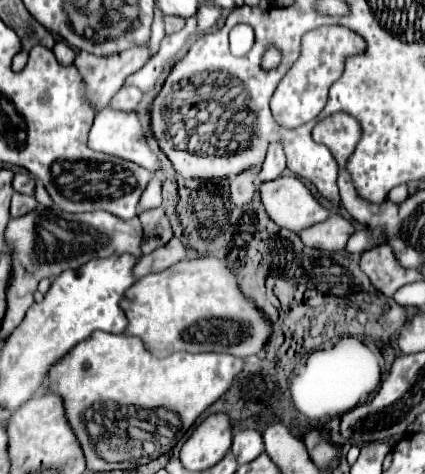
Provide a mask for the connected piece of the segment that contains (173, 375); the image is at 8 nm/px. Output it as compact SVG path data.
M92 333L84 345L76 349L48 371L48 391L60 393L68 423L76 431L76 439L84 445L84 409L96 401L116 401L120 407L164 405L164 409L138 409L138 413L180 413L184 429L200 417L222 393L228 391L232 379L242 369L242 359L226 353L186 353L178 351L158 359L144 349L136 337Z

